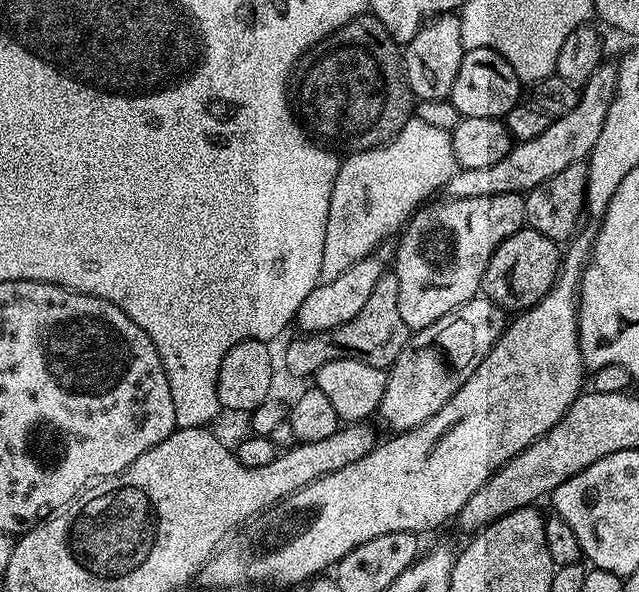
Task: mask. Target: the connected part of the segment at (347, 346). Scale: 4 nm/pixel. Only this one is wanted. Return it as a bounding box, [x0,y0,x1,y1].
[284,307,412,379]

